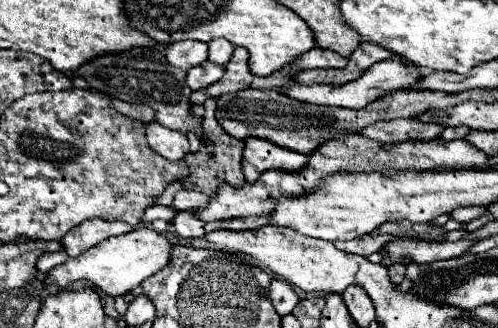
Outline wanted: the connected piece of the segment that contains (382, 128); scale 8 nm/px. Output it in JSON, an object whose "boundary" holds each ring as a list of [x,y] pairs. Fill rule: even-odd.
{"boundary":[[[394,119],[394,121],[378,121],[362,129],[360,135],[376,139],[384,145],[392,145],[406,139],[420,139],[420,141],[436,139],[440,137],[440,131],[442,131],[442,125],[436,125],[436,123],[422,123],[416,119]]]}

